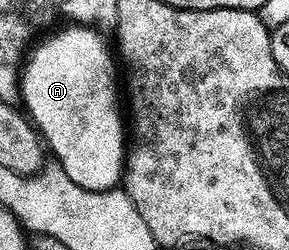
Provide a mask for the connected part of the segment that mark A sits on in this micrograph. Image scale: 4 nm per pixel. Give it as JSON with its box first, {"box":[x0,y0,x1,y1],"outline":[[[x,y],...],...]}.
{"box":[19,24,126,192],"outline":[[[82,24],[57,27],[31,45],[19,73],[19,99],[47,151],[56,155],[55,163],[70,182],[91,192],[115,189],[121,183],[126,159],[126,120],[120,117],[121,101],[120,104],[116,101],[117,61],[110,44],[108,49],[107,42],[100,36],[103,35],[97,29]]]}

